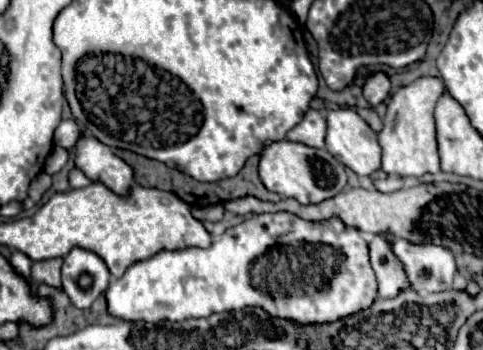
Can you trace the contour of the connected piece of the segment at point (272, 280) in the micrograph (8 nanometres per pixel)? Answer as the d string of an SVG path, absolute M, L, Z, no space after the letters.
M289 212L255 214L225 232L221 242L237 242L237 254L233 254L233 266L227 272L193 272L191 248L181 252L159 252L147 260L135 262L127 272L109 284L105 298L107 310L113 318L125 322L181 322L189 318L205 318L213 312L233 312L245 306L261 306L265 312L277 318L291 318L293 322L333 322L361 308L367 308L377 298L377 280L369 262L369 246L361 232L341 224L341 220L307 222L291 216Z

